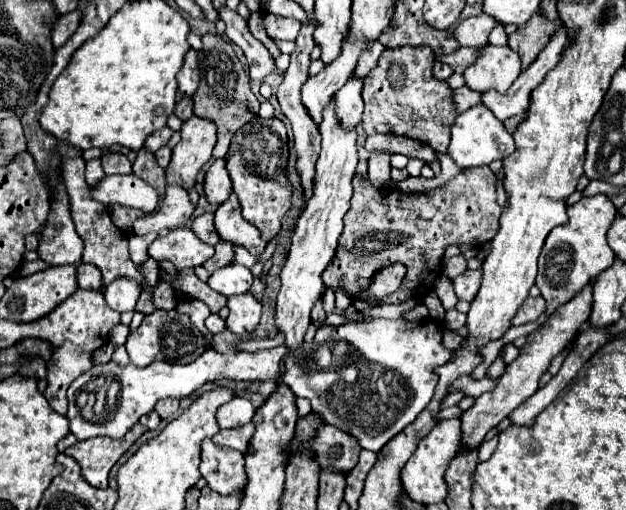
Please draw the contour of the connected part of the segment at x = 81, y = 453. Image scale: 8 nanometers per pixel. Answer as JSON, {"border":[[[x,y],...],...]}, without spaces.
{"border":[[[137,423],[123,439],[93,437],[75,443],[65,451],[65,455],[71,455],[81,465],[81,473],[91,487],[107,489],[107,477],[111,467],[145,431],[147,429],[141,423]]]}

